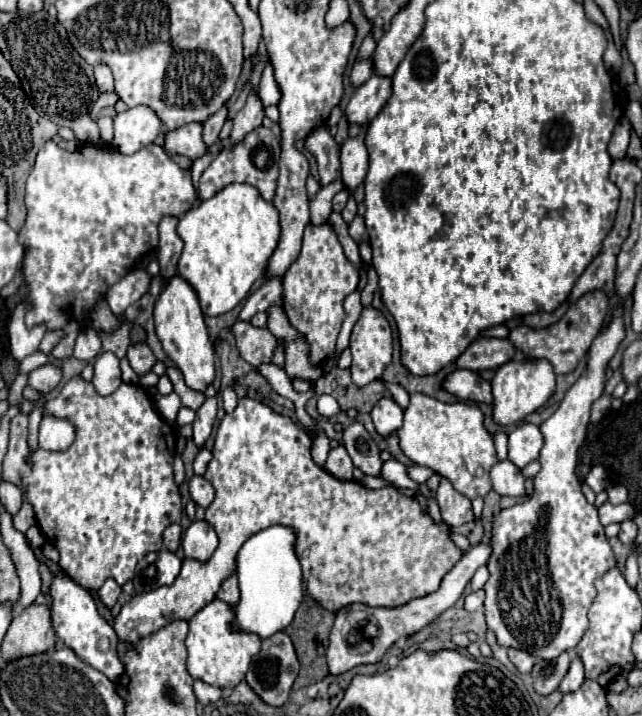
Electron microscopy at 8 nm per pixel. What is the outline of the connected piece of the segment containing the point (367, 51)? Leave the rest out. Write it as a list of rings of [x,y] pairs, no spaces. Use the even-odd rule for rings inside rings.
[[[367,35],[367,37],[365,37],[365,41],[361,43],[359,59],[367,59],[367,57],[371,57],[371,55],[373,55],[373,51],[375,51],[375,47],[377,47],[375,37],[373,37],[373,35]]]

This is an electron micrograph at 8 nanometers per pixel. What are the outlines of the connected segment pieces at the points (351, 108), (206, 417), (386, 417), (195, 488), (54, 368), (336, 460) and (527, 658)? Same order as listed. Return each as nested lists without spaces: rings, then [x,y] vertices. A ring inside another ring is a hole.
[[[371,75],[369,81],[359,85],[347,105],[349,123],[367,125],[391,97],[391,77]]]
[[[215,397],[205,399],[205,403],[201,405],[201,409],[197,411],[197,417],[193,421],[193,441],[197,447],[203,447],[205,439],[211,435],[215,413],[217,413],[217,399]]]
[[[381,399],[373,407],[371,417],[373,417],[373,425],[375,425],[377,433],[383,439],[387,439],[389,435],[397,433],[399,427],[403,425],[403,411],[401,411],[401,407],[393,399]]]
[[[193,475],[193,477],[189,479],[189,493],[191,493],[193,501],[195,501],[199,507],[203,507],[203,509],[207,509],[207,507],[211,505],[213,497],[215,497],[213,485],[211,485],[205,477],[201,477],[201,475]]]
[[[47,363],[35,371],[29,373],[29,381],[27,385],[35,391],[39,391],[41,395],[53,391],[57,387],[57,383],[61,381],[61,369],[59,365],[53,365],[53,363]]]
[[[337,447],[337,449],[331,449],[329,451],[329,457],[327,457],[327,463],[325,463],[325,469],[335,475],[337,479],[353,479],[353,461],[351,457],[347,455],[345,447]]]
[[[509,649],[509,659],[517,667],[519,673],[531,673],[531,669],[535,665],[535,657],[529,655],[527,651],[519,651],[519,649]]]

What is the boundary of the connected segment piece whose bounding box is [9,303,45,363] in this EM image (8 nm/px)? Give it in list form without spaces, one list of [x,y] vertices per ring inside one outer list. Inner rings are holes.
[[[19,303],[13,317],[11,317],[11,323],[9,323],[9,351],[17,363],[23,361],[23,357],[35,353],[43,335],[45,335],[45,325],[37,325],[33,329],[27,329],[25,319],[23,319],[25,309],[27,309],[25,303]]]

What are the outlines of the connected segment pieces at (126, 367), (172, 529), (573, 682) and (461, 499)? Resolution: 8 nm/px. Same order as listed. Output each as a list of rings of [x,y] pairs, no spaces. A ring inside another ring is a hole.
[[[126,357],[120,360],[120,368],[122,372],[121,375],[122,381],[124,383],[136,384],[136,385],[139,383],[139,377],[135,373],[135,371],[133,371],[133,369],[131,368]]]
[[[169,525],[165,531],[163,531],[163,545],[175,553],[181,545],[181,527],[179,525]]]
[[[573,655],[571,659],[571,665],[569,665],[569,671],[565,675],[565,679],[561,681],[561,693],[571,693],[571,691],[577,691],[583,683],[583,665],[581,665],[581,659],[577,655]]]
[[[441,477],[441,483],[439,483],[435,497],[437,497],[439,507],[441,507],[441,517],[449,527],[459,527],[463,523],[473,521],[471,499],[467,499],[463,493],[455,491],[449,479]]]

